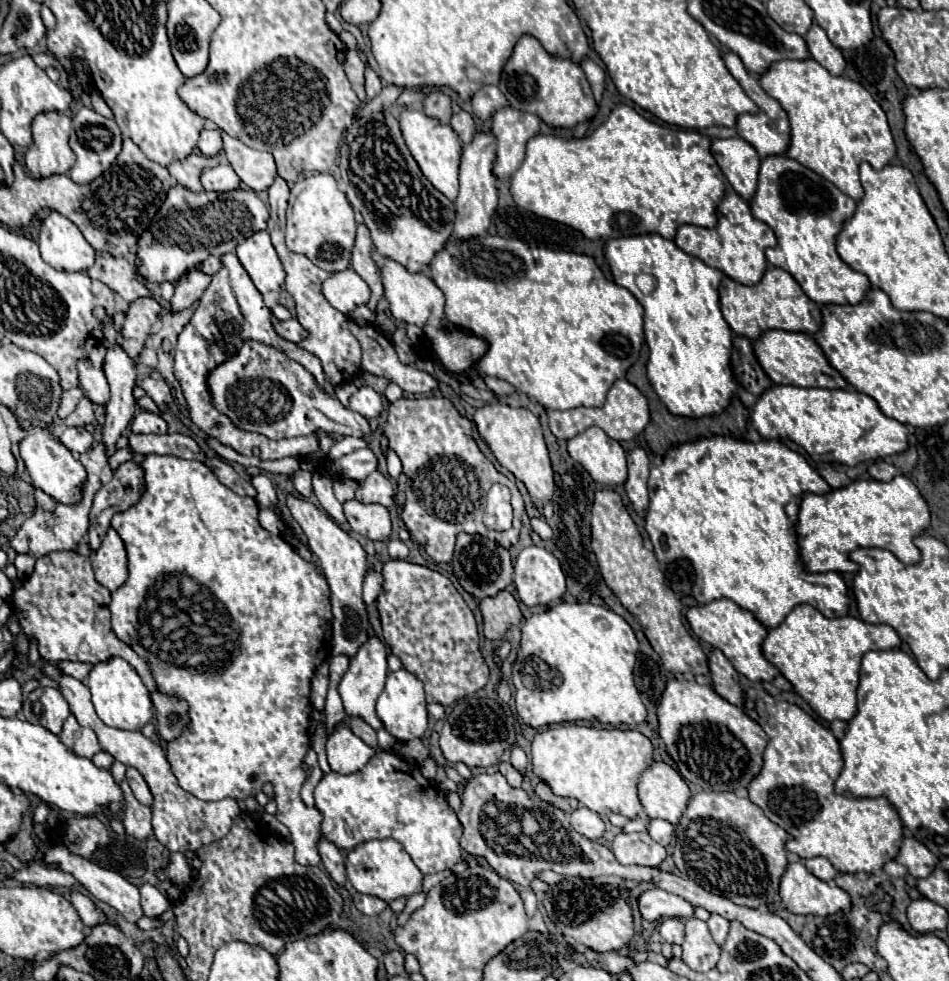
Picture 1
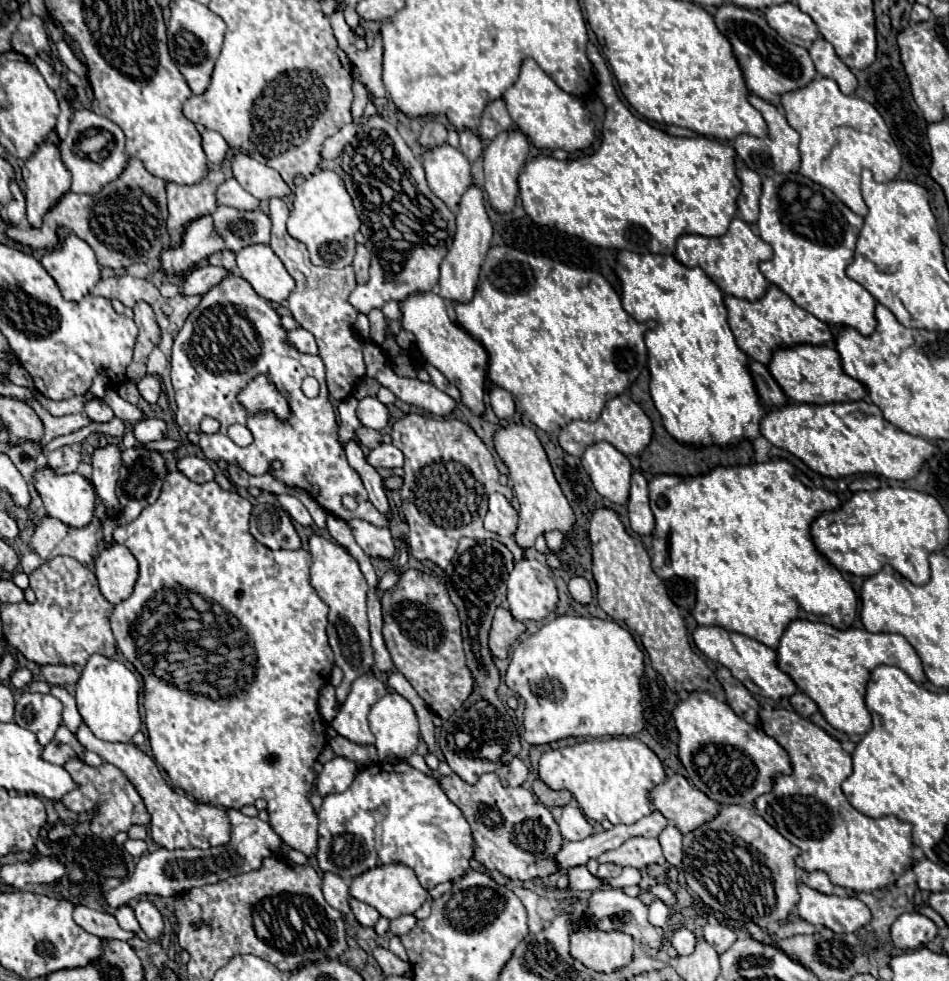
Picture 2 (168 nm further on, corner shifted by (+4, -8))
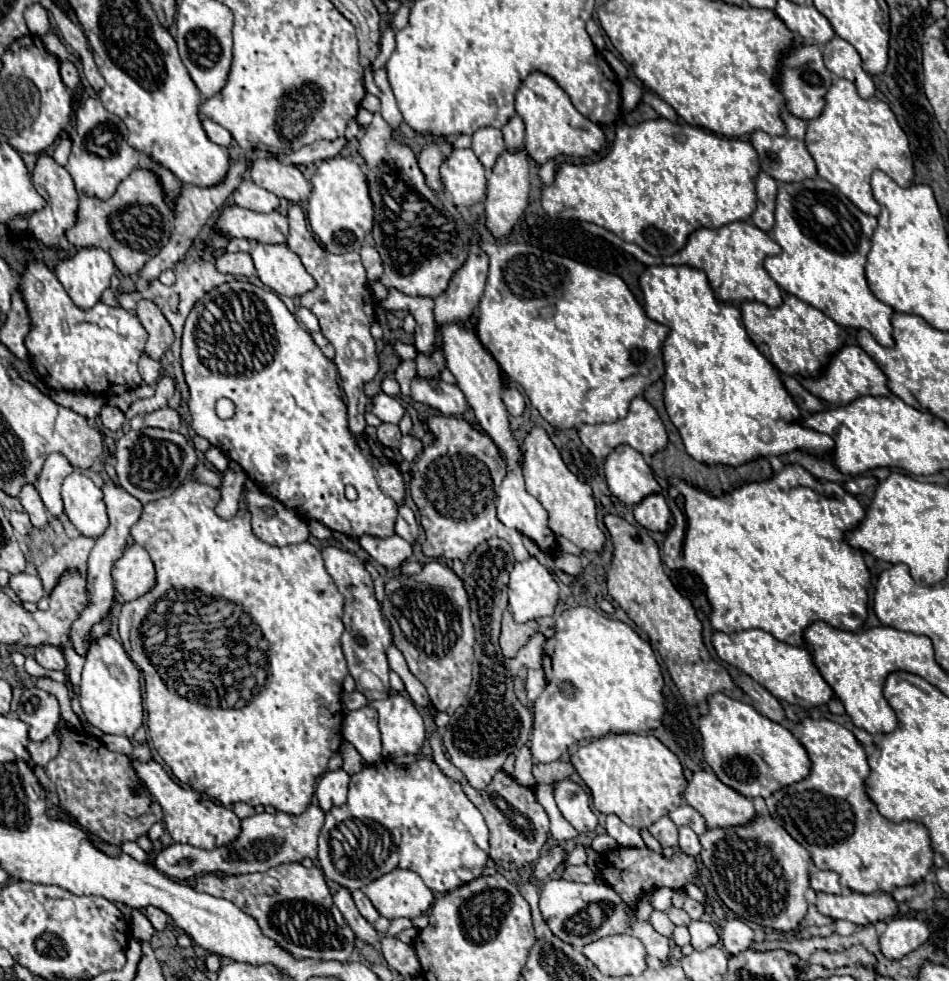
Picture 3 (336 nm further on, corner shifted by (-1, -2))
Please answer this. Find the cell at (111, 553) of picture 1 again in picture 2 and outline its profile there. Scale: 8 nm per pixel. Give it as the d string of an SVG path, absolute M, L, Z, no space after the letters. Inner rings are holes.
M113 543L99 553L95 561L95 575L105 599L111 603L121 603L133 593L139 577L139 565L125 545Z

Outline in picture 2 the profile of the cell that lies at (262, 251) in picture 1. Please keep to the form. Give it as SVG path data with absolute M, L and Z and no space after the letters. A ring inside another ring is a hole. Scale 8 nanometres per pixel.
M249 245L237 253L241 277L265 299L283 303L295 289L293 277L269 245Z

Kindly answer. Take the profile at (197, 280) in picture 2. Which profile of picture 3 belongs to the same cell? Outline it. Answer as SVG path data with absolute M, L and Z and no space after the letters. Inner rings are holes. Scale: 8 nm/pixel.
M224 253L224 255L216 257L214 265L218 267L218 271L234 275L234 277L240 277L240 275L248 277L248 275L256 273L252 257L248 253Z

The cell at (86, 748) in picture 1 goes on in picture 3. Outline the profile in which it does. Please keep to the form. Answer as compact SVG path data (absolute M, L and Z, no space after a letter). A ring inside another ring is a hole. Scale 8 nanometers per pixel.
M56 731L50 737L46 737L44 741L30 741L28 751L30 751L32 761L38 763L40 767L44 767L60 751L60 733Z

